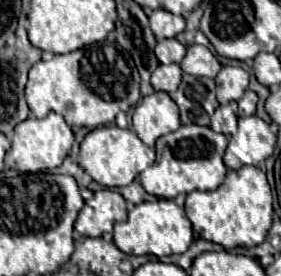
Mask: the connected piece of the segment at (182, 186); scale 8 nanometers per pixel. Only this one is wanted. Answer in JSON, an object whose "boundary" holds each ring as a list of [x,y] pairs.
{"boundary":[[[180,125],[178,131],[162,135],[156,141],[156,161],[152,167],[140,173],[140,183],[146,193],[162,199],[174,199],[180,193],[190,191],[214,191],[226,177],[226,165],[222,161],[228,139],[222,133],[202,125]]]}

